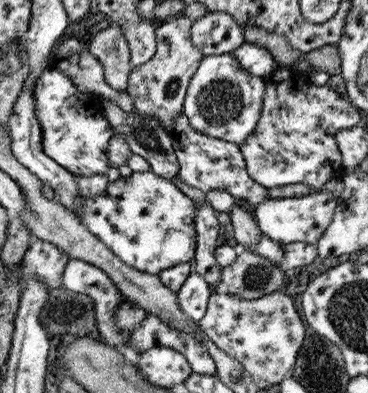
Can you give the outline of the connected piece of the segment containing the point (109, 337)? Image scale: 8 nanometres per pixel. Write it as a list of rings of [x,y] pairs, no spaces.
[[[72,258],[69,259],[63,272],[61,272],[61,286],[64,289],[71,290],[74,294],[85,294],[87,297],[93,300],[93,320],[97,324],[97,329],[95,332],[95,337],[99,341],[109,344],[113,347],[127,346],[127,340],[129,340],[129,333],[125,331],[119,331],[113,323],[113,312],[115,308],[119,306],[119,302],[127,300],[124,296],[117,290],[114,283],[95,266],[91,266],[84,261]]]

